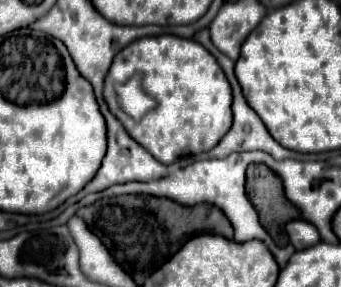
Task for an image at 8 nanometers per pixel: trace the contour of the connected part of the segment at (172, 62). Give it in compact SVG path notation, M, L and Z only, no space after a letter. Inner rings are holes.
M175 35L141 37L121 49L105 79L105 101L117 119L123 121L129 135L165 165L181 155L197 155L213 149L221 137L225 137L233 121L231 85L217 59L201 43ZM133 73L143 75L145 93L157 101L155 109L151 109L141 121L131 119L121 105L117 105L115 83L129 81Z

